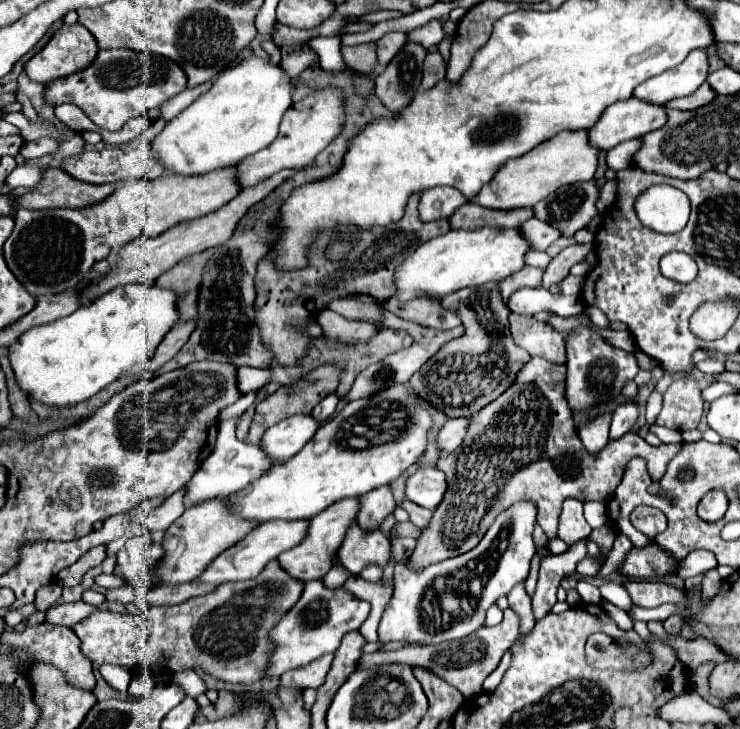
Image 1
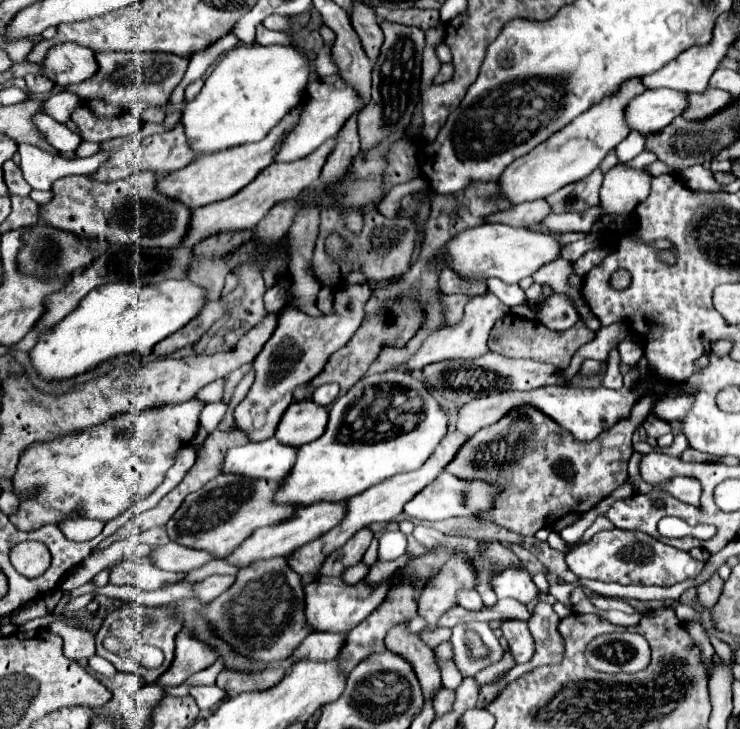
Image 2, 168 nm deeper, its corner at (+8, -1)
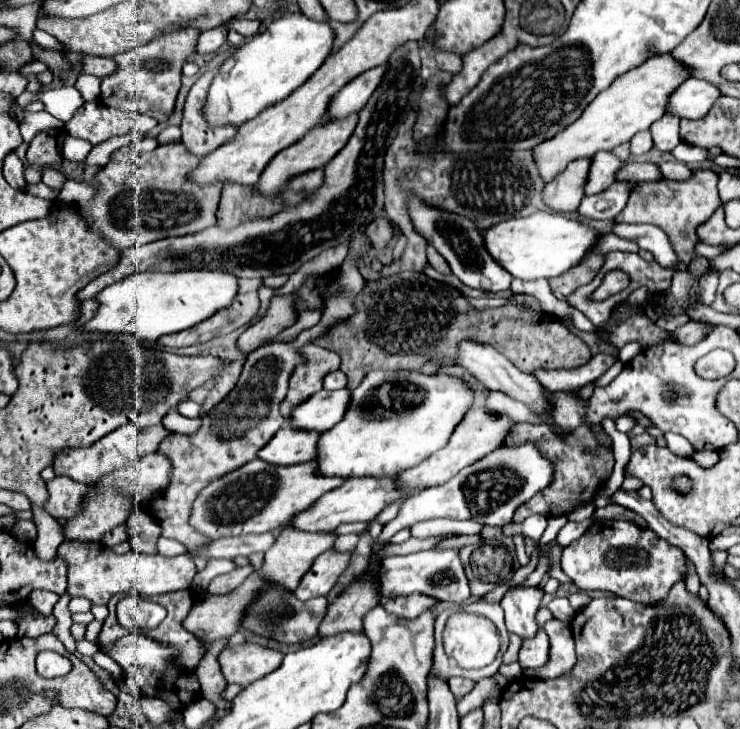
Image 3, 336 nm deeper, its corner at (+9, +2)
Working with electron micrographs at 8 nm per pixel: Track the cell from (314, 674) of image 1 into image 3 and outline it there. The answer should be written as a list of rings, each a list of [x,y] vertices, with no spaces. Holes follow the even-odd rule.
[[[357,577],[343,593],[329,605],[327,615],[323,617],[317,637],[331,637],[335,633],[359,633],[363,631],[363,617],[379,603],[377,589],[371,577]]]

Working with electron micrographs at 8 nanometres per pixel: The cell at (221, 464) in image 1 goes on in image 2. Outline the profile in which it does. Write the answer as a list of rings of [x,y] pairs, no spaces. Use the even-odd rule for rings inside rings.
[[[276,438],[266,442],[236,446],[226,452],[222,472],[280,480],[288,476],[292,466],[296,464],[296,452],[298,448],[280,444]]]

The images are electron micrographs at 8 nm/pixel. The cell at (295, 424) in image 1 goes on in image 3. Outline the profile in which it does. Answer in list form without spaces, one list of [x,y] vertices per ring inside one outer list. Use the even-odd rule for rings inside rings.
[[[321,389],[319,393],[311,395],[307,401],[299,403],[291,411],[289,425],[293,429],[323,433],[343,419],[347,405],[349,405],[347,389],[339,389],[339,391]]]

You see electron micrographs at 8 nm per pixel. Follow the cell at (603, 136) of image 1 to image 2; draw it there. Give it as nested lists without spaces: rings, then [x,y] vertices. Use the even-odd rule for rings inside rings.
[[[670,88],[646,90],[628,104],[626,122],[632,130],[640,134],[660,132],[674,118],[682,116],[686,106],[688,106],[688,92],[678,92]]]

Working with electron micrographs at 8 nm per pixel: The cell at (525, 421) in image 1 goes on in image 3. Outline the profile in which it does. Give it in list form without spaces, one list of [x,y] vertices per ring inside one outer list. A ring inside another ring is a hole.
[[[517,423],[513,425],[507,439],[503,439],[503,445],[523,445],[523,443],[537,445],[539,451],[553,463],[553,481],[547,489],[541,489],[527,505],[521,505],[519,511],[515,511],[513,521],[525,521],[529,515],[545,515],[545,517],[559,517],[571,513],[579,503],[591,503],[603,489],[603,485],[609,481],[613,473],[613,451],[611,447],[605,447],[597,441],[595,433],[589,427],[581,427],[579,433],[571,433],[569,437],[559,437],[551,425],[531,425],[531,423]]]

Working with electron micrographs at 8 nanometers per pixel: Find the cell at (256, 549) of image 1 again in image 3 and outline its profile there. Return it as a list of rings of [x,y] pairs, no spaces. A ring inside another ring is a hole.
[[[395,477],[349,479],[339,489],[333,489],[331,493],[325,493],[323,497],[319,497],[319,501],[315,501],[315,505],[311,505],[311,509],[297,513],[285,527],[303,529],[307,533],[317,533],[317,531],[333,531],[341,523],[371,521],[387,503],[395,501],[397,497],[399,497],[399,491],[395,487]]]

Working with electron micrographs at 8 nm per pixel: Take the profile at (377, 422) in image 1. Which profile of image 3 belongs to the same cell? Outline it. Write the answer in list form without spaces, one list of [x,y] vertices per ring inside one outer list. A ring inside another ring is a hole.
[[[371,371],[371,373],[367,373],[367,375],[363,377],[363,381],[361,381],[359,387],[351,389],[351,405],[347,407],[345,417],[343,417],[333,429],[325,431],[325,433],[319,437],[319,441],[317,441],[317,457],[315,457],[315,461],[317,461],[317,473],[323,475],[323,477],[343,477],[343,479],[351,479],[351,477],[395,477],[395,475],[399,475],[401,471],[419,465],[419,463],[421,463],[423,459],[427,459],[431,453],[435,453],[437,449],[441,449],[441,447],[449,441],[449,437],[451,437],[455,425],[457,425],[457,423],[463,419],[463,415],[469,411],[471,403],[473,403],[473,393],[471,393],[471,389],[469,389],[461,379],[457,379],[457,377],[449,377],[449,375],[441,375],[441,373],[423,375],[423,373],[415,373],[415,371],[397,371],[397,373],[395,373],[395,371]],[[385,383],[389,385],[387,393],[385,393],[385,389],[381,389]]]

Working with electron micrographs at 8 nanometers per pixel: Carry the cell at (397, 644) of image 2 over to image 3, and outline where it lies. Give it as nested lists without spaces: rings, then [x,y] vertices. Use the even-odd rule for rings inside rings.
[[[409,595],[409,597],[397,597],[393,601],[383,601],[383,607],[393,613],[399,619],[415,619],[419,617],[423,611],[431,609],[437,601],[433,597],[427,595]]]

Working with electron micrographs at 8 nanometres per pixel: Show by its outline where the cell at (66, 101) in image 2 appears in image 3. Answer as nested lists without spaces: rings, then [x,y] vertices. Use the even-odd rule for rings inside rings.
[[[81,75],[81,77],[77,79],[77,83],[75,83],[75,89],[81,93],[81,97],[83,97],[85,101],[89,101],[89,99],[97,99],[97,95],[99,95],[99,85],[101,85],[101,79],[91,77],[91,75]]]

